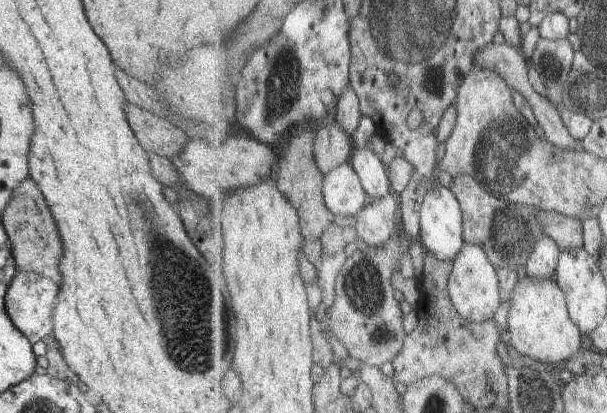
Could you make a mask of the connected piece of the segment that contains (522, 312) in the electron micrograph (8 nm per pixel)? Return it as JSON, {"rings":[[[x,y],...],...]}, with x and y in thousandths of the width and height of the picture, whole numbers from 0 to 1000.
{"rings":[[[873,668],[860,676],[848,702],[842,755],[843,840],[863,862],[903,881],[939,877],[960,843],[962,809],[944,772],[936,712],[913,676],[883,676]]]}

